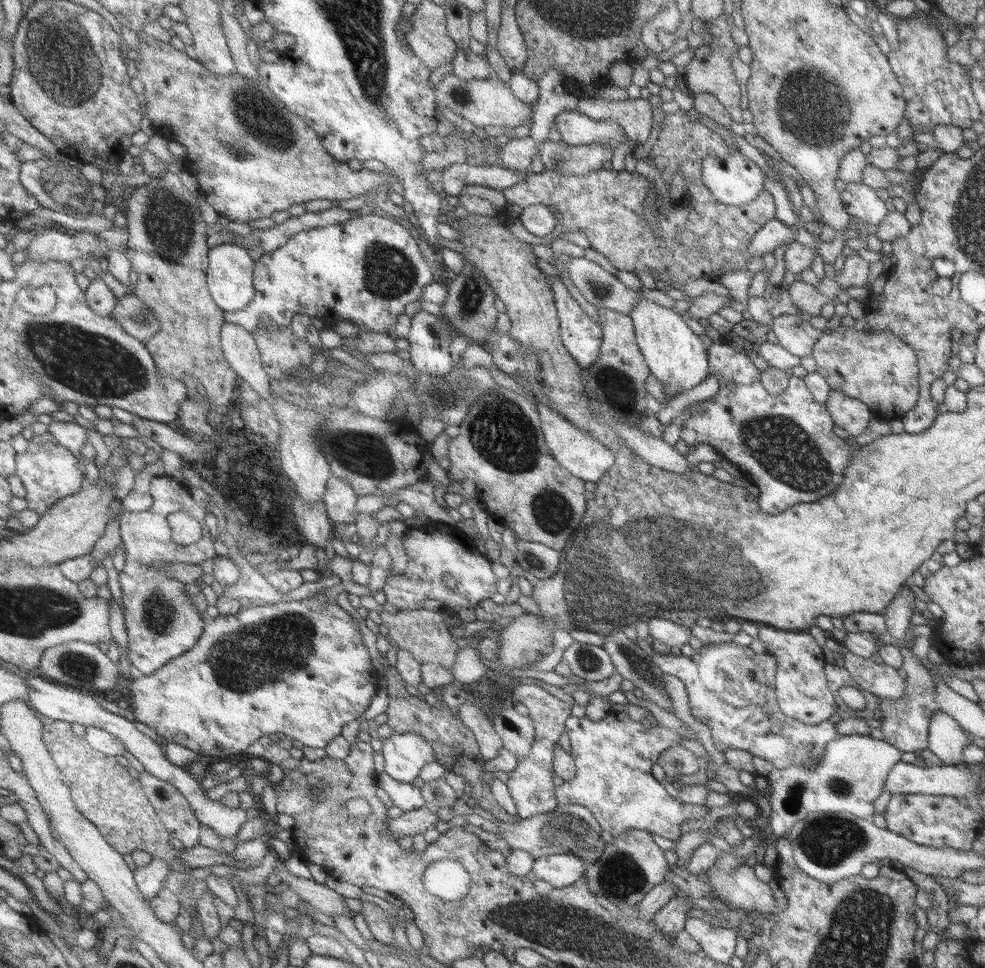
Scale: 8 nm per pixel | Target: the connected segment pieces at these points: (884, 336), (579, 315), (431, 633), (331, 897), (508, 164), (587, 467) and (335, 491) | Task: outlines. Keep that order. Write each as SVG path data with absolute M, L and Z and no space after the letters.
M840 326L821 334L811 353L816 361L816 372L828 382L831 390L838 390L854 400L866 404L873 416L883 420L901 419L908 410L916 406L919 398L918 358L914 350L892 332L866 334L861 326L846 328Z
M553 278L551 288L554 290L554 302L560 320L559 336L562 345L584 370L598 358L603 342L602 330L572 298L560 279Z
M420 608L420 610L404 610L395 614L385 609L378 612L388 630L388 639L392 640L401 649L408 649L414 653L414 656L423 665L428 663L442 664L445 668L453 671L454 665L458 662L460 654L460 644L458 638L452 635L450 625L445 624L442 610L429 610Z
M278 865L274 868L274 874L280 874L281 882L288 886L288 890L293 890L300 897L308 902L316 911L323 912L328 916L343 914L344 916L354 916L354 913L348 907L346 897L334 888L329 888L324 883L318 883L315 879L300 878L284 865Z
M530 136L510 139L503 148L500 148L500 160L503 160L503 163L499 164L513 171L530 170L532 159L537 154L538 146Z
M537 402L537 411L540 413L541 429L544 440L556 463L584 482L598 483L598 480L608 473L608 468L614 464L614 453L594 439L588 431L578 429L572 421L566 419L562 413L552 409L544 402Z
M332 476L326 493L326 506L330 518L337 524L357 524L358 493L348 481Z

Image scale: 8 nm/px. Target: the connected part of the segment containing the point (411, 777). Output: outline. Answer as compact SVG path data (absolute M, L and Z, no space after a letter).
M394 734L384 742L385 771L405 782L416 782L428 764L437 761L433 745L421 734Z

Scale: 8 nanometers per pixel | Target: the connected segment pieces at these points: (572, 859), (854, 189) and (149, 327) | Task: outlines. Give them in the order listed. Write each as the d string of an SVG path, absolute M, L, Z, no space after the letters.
M551 854L535 858L532 872L553 888L564 888L584 877L587 863L573 854Z
M861 182L846 183L843 192L840 192L840 199L849 216L855 216L876 227L889 214L885 202L878 198L876 190Z
M136 294L119 299L112 317L124 326L129 334L144 343L157 336L163 328L152 309Z

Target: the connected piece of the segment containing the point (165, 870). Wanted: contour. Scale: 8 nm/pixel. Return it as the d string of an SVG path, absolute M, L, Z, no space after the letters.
M154 858L154 862L145 867L137 867L135 876L138 887L142 889L144 897L152 902L168 882L168 876L173 873L170 863L162 858Z

